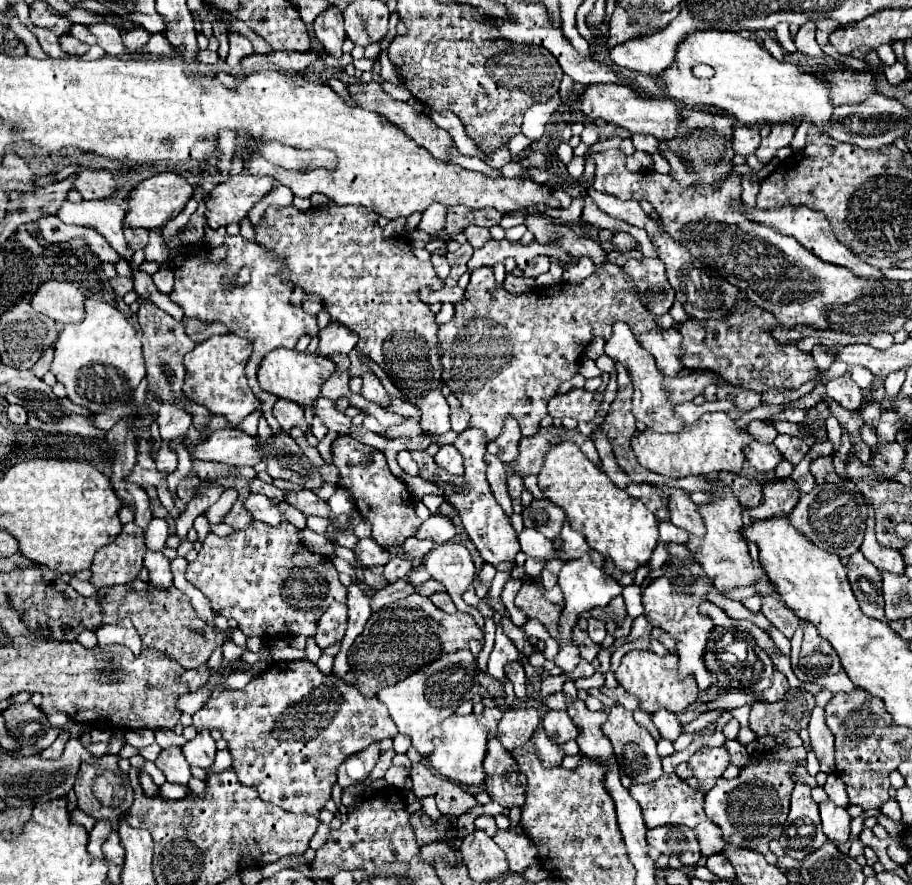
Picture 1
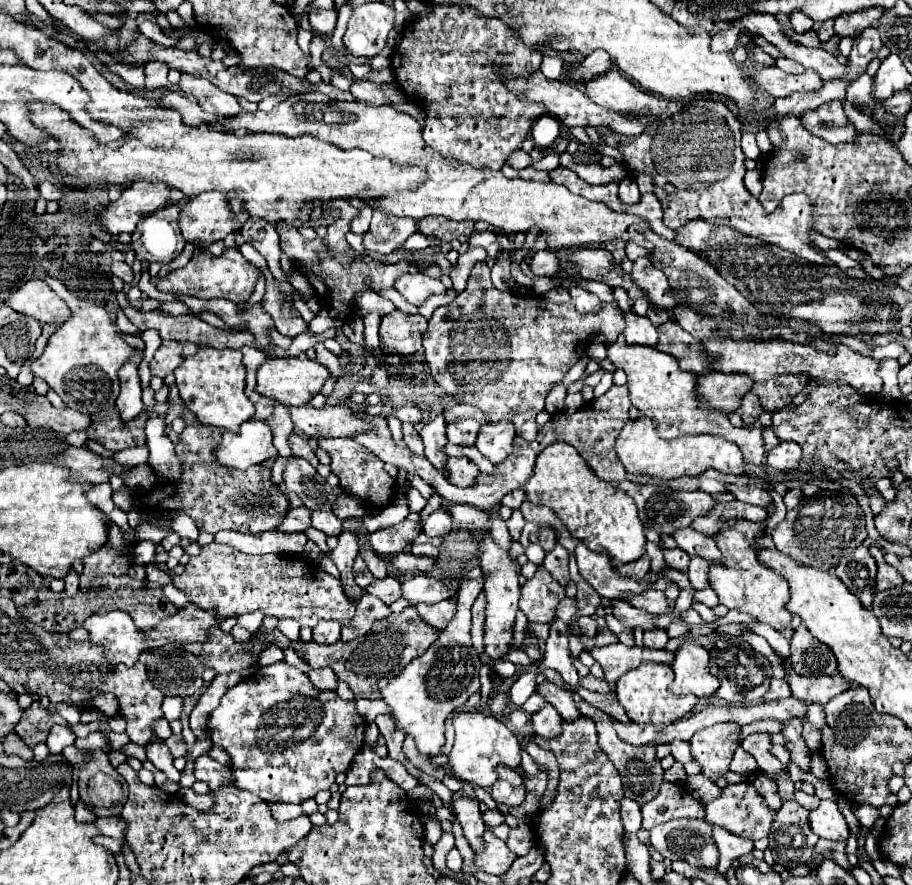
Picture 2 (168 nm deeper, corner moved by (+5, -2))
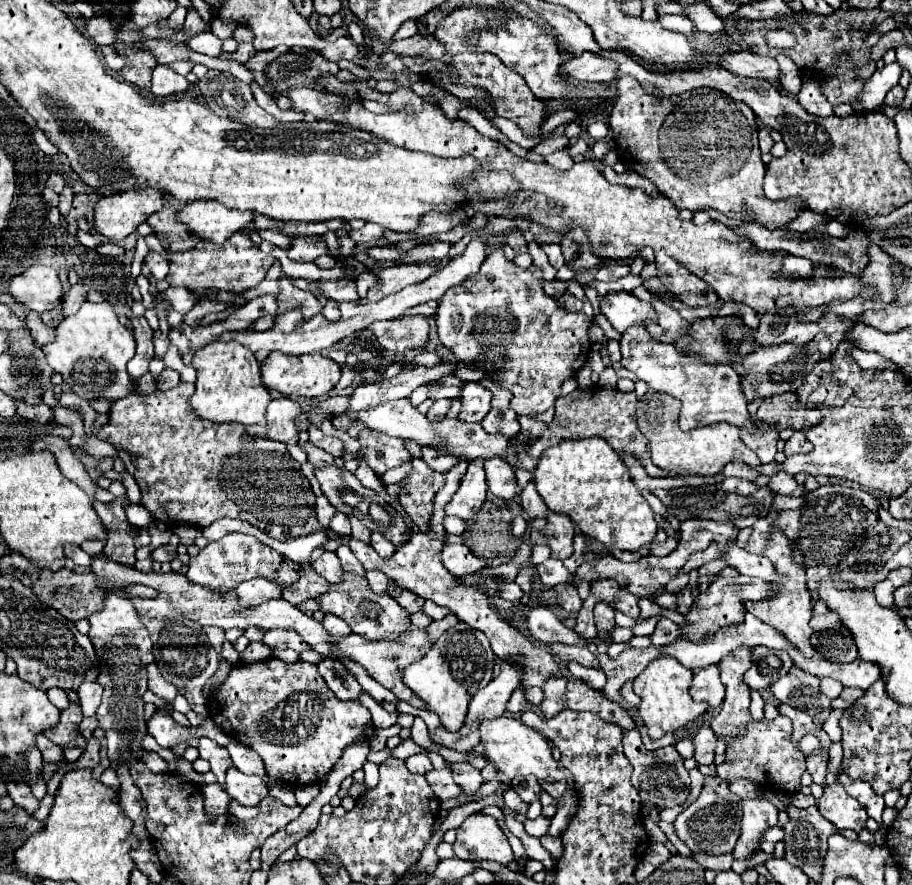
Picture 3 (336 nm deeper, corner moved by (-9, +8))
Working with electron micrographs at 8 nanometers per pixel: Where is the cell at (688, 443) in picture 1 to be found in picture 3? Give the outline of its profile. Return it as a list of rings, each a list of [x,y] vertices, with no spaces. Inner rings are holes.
[[[647,390],[647,394],[637,402],[637,424],[639,430],[647,436],[649,440],[649,450],[651,450],[651,460],[655,466],[663,470],[671,470],[675,474],[685,472],[685,474],[699,474],[699,476],[713,476],[725,468],[725,464],[733,460],[741,460],[749,466],[759,466],[759,458],[753,450],[749,450],[741,438],[739,438],[739,428],[727,422],[703,426],[697,430],[683,432],[679,428],[678,418],[681,402],[669,394],[653,392]]]

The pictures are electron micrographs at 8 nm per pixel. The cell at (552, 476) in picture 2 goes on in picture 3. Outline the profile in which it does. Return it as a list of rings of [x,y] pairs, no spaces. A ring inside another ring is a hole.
[[[603,438],[561,440],[547,448],[533,472],[535,488],[551,512],[567,514],[575,526],[607,548],[639,550],[651,544],[657,522],[651,506],[633,484],[621,456]]]

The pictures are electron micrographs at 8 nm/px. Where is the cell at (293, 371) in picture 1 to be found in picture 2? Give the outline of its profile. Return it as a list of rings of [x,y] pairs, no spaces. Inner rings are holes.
[[[305,356],[297,358],[267,358],[259,368],[257,368],[257,386],[255,390],[275,402],[281,402],[285,406],[305,406],[315,394],[321,392],[325,380],[329,378],[329,370]]]

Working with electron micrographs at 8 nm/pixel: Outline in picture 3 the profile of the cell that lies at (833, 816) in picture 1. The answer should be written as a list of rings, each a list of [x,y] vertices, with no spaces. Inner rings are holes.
[[[839,782],[825,786],[823,796],[819,798],[819,812],[839,830],[851,828],[855,832],[861,832],[869,818],[859,800],[851,798]]]

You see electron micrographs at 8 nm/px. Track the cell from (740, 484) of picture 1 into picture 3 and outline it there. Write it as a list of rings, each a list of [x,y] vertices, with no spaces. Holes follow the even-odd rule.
[[[785,472],[771,476],[767,486],[775,492],[775,495],[805,496],[807,493],[804,484],[798,484],[794,477]]]

